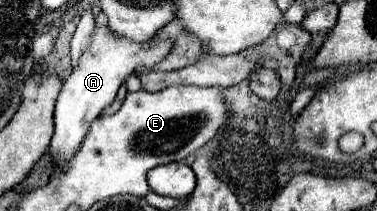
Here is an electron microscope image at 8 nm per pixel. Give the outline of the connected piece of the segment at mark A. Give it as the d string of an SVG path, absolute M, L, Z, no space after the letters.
M94 26L90 44L82 52L78 68L64 82L56 102L56 112L54 112L56 132L52 136L50 148L46 150L46 154L50 154L50 158L54 160L56 168L62 168L68 160L72 160L80 142L86 136L90 122L98 118L108 104L112 104L120 84L126 82L126 78L136 70L156 66L164 56L168 56L170 48L172 40L168 38L160 40L158 36L154 36L148 42L138 44L138 42L128 42L128 38L116 38L116 34L112 34L112 30L108 30L106 26Z

